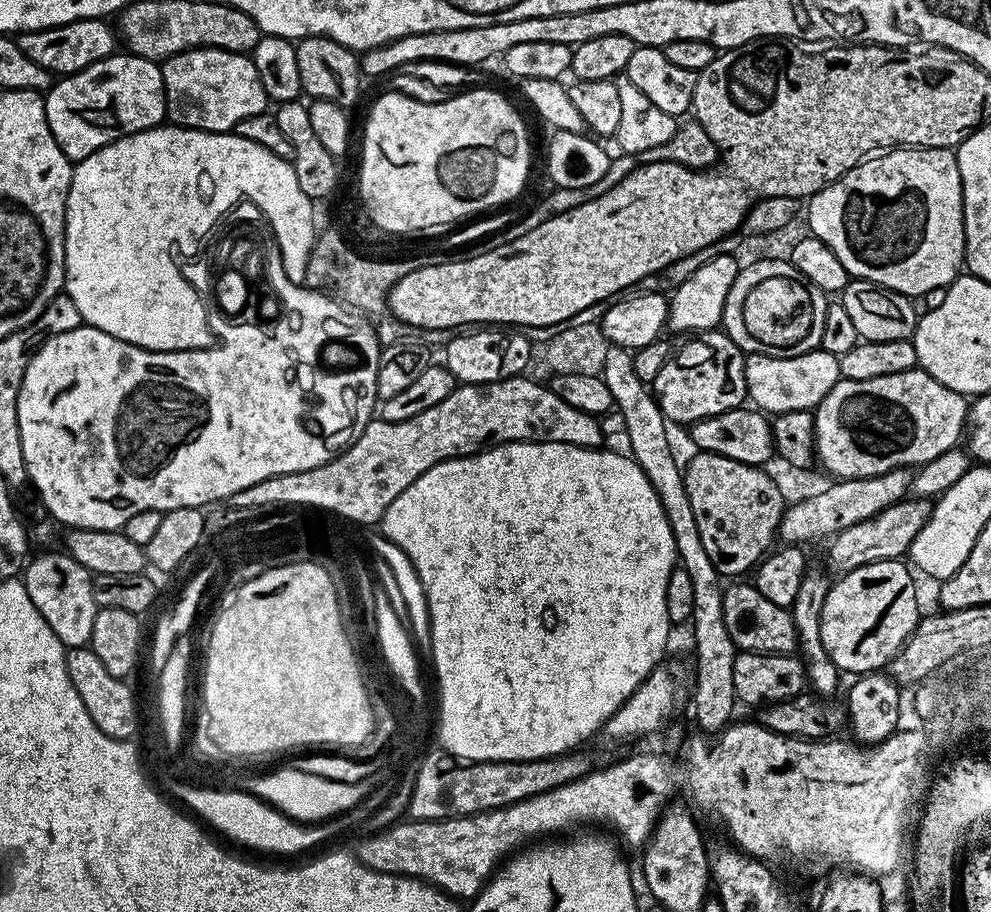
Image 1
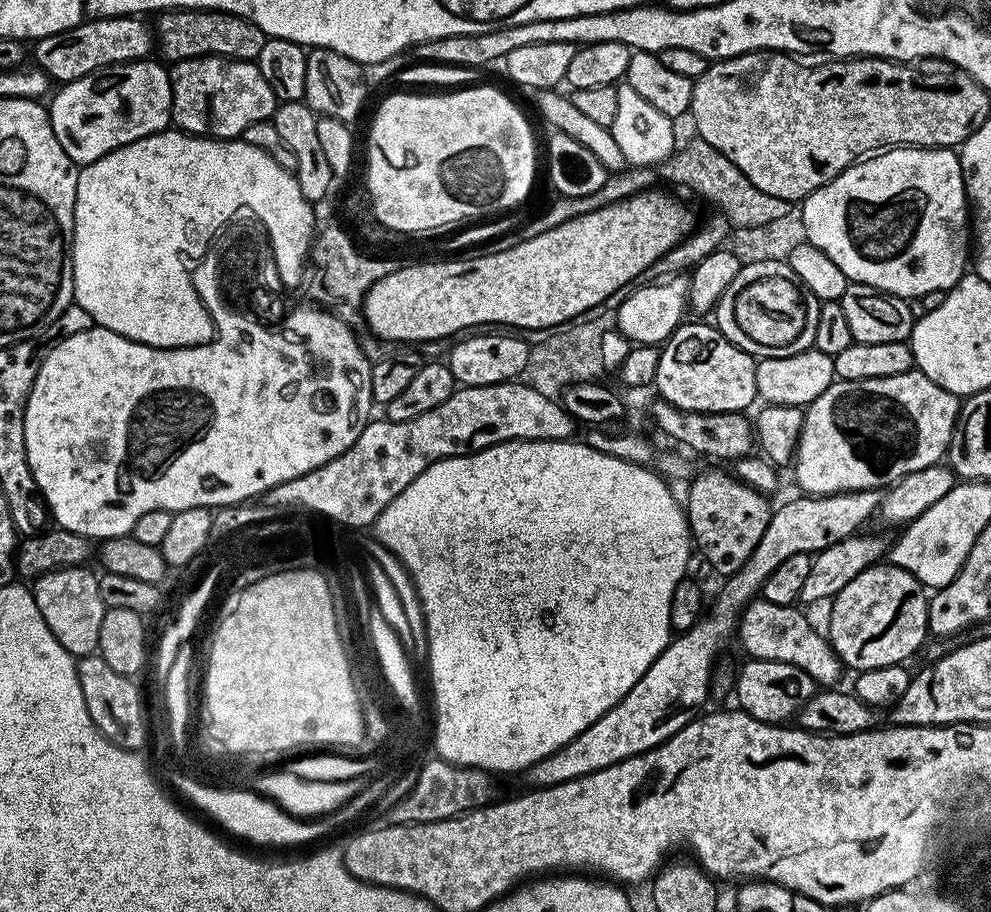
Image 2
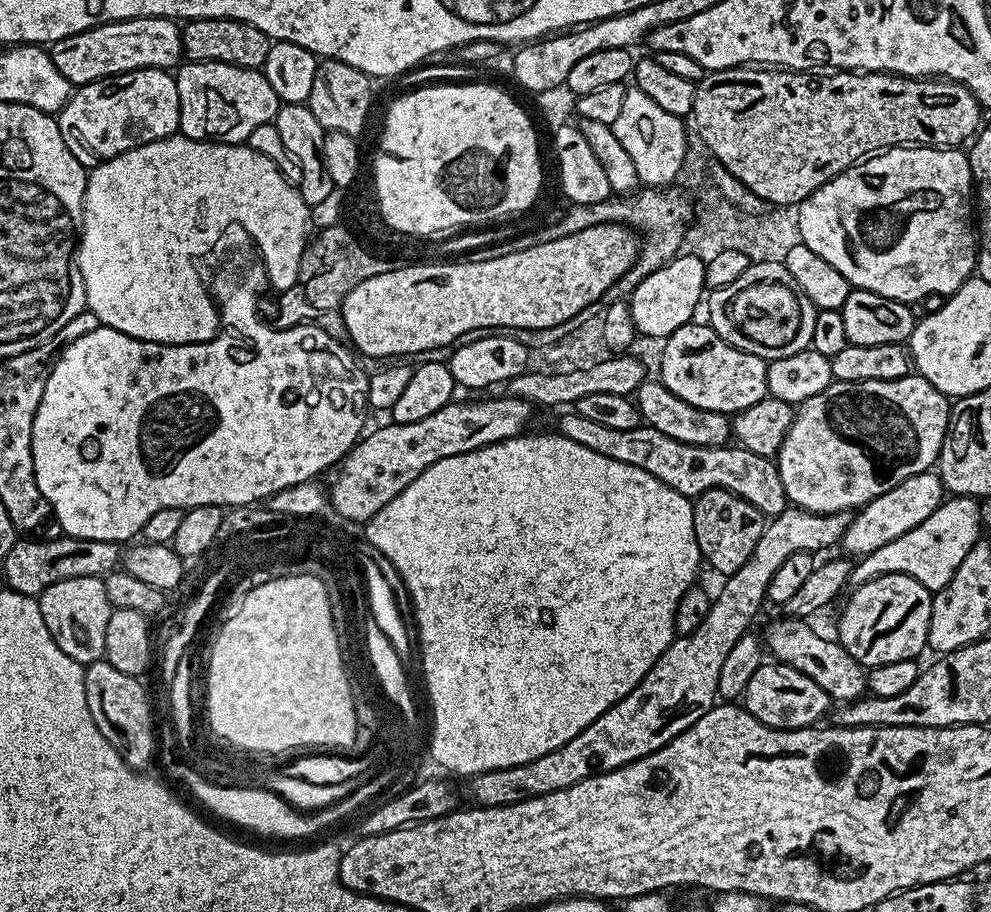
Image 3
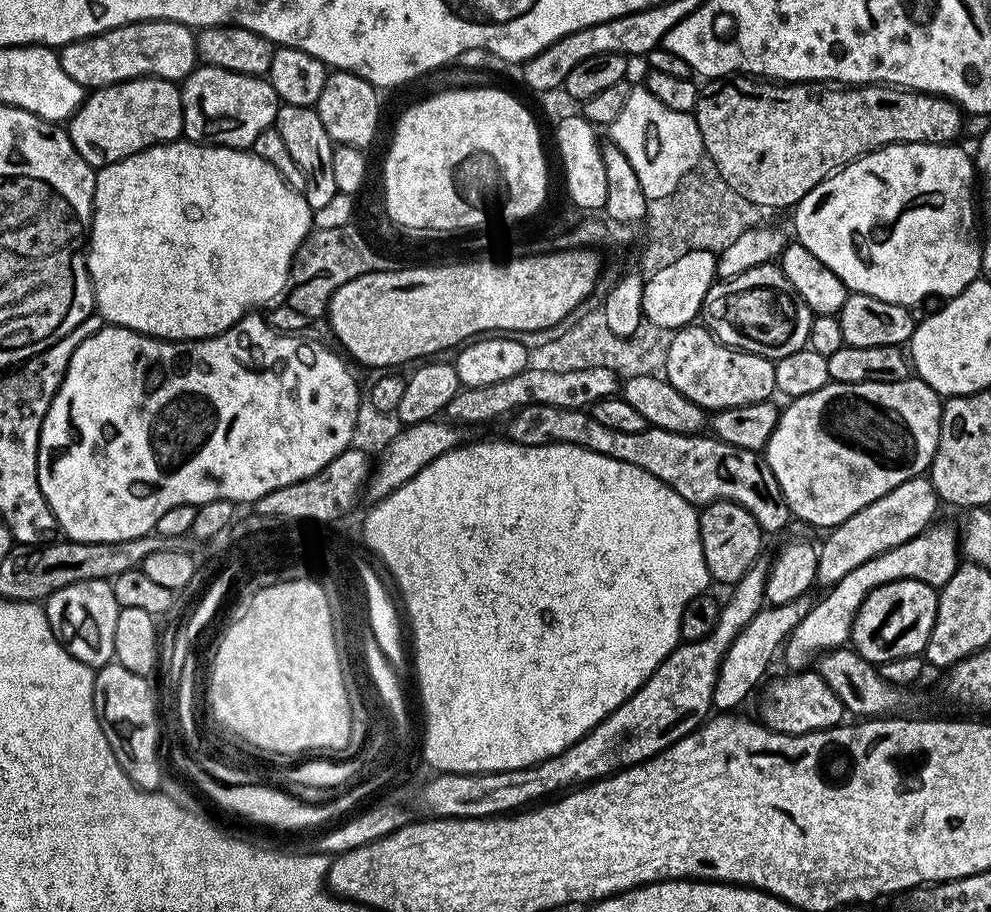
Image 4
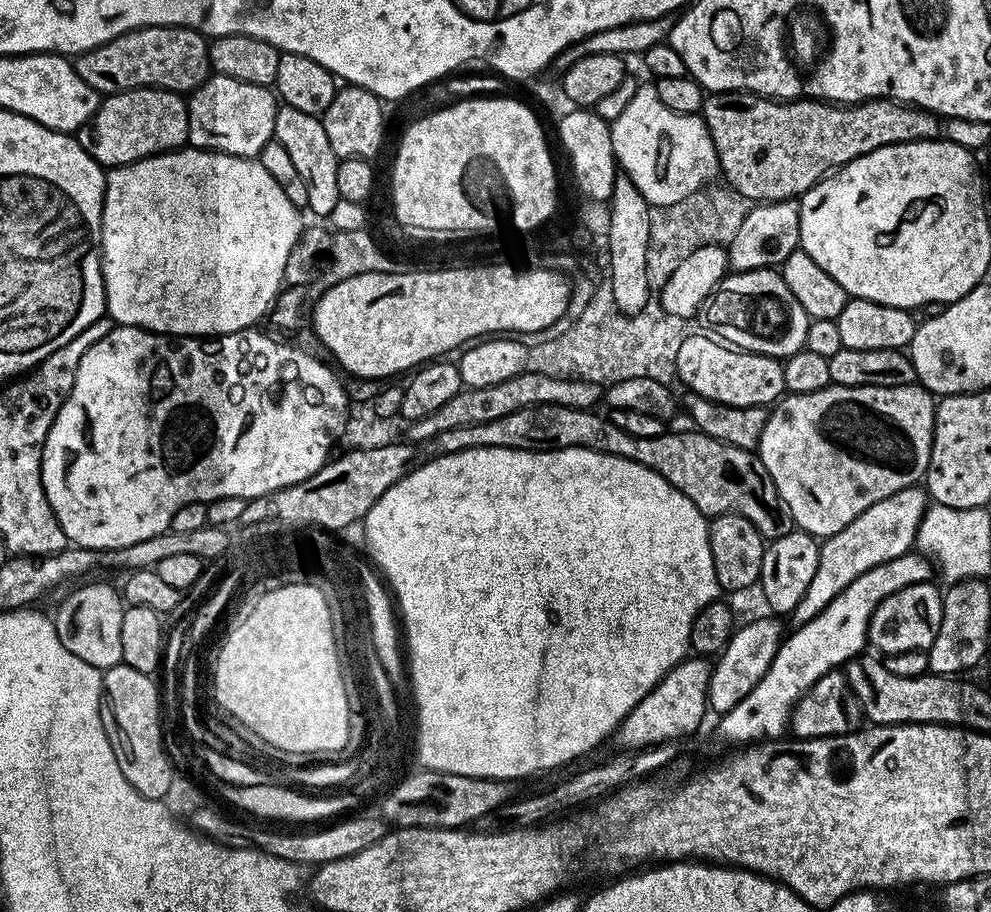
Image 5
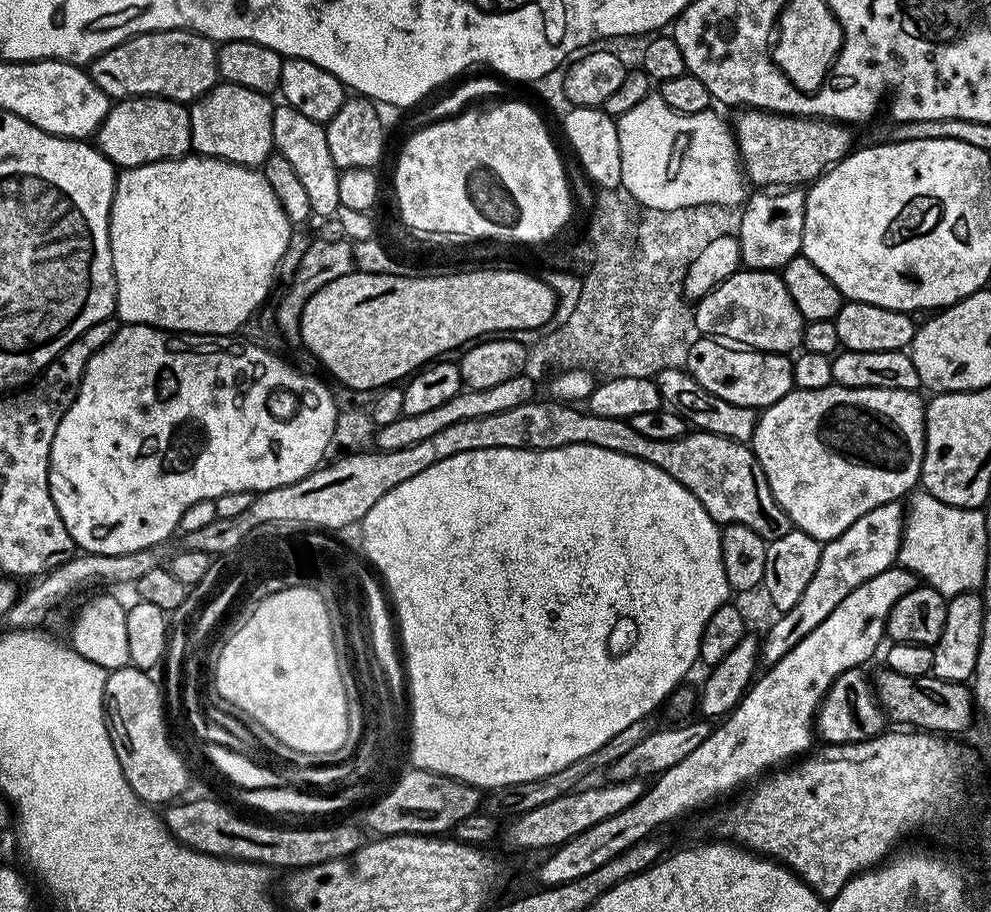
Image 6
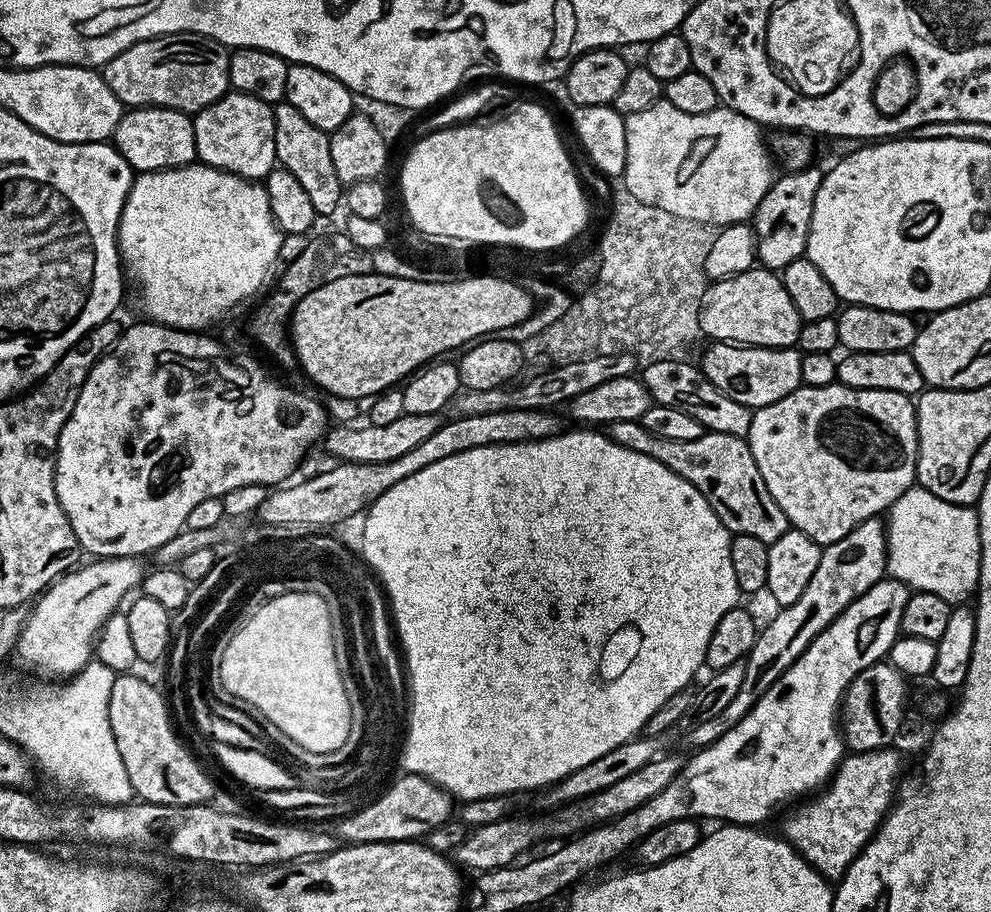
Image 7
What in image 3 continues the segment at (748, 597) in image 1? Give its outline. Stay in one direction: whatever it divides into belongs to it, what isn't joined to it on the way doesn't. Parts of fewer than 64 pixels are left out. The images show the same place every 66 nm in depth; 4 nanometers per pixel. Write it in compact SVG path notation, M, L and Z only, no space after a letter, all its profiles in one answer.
M779 618L772 620L764 628L762 644L773 652L775 659L782 664L789 664L794 670L806 674L806 678L814 678L822 690L834 702L858 700L866 692L866 669L840 644L839 639L827 640L819 636L804 618Z

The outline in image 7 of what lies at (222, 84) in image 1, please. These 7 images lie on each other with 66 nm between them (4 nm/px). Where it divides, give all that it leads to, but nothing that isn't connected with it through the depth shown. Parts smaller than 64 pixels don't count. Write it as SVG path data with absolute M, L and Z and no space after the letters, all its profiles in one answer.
M230 90L218 102L206 106L195 113L194 142L196 160L241 176L243 180L263 181L272 168L277 167L276 147L274 146L273 105L262 102L250 94Z

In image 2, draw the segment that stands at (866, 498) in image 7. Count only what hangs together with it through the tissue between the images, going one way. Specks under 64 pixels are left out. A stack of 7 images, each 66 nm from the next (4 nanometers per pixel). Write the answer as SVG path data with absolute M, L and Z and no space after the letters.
M913 370L906 374L894 374L890 378L870 378L869 380L836 380L821 396L814 398L812 404L807 405L804 414L804 425L800 441L796 447L794 465L796 464L796 484L801 493L810 496L833 496L839 492L857 492L858 490L887 489L897 484L906 474L914 474L914 470L929 468L931 464L940 464L945 459L948 445L952 443L952 433L956 430L956 421L960 418L961 397L956 396L950 390L938 386L930 378L926 378L923 372Z

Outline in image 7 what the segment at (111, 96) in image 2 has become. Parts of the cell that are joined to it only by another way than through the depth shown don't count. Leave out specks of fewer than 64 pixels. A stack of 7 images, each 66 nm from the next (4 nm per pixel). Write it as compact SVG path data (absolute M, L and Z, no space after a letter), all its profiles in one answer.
M128 108L121 116L110 140L126 158L133 173L157 172L163 168L180 168L196 160L193 117L169 108Z

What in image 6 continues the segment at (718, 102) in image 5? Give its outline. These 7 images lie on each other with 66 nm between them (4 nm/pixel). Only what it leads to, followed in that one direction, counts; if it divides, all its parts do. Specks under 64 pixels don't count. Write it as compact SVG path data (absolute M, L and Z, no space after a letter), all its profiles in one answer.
M741 109L732 122L745 177L760 188L799 187L818 180L832 165L843 160L853 147L851 129L839 121L821 117L783 116Z

